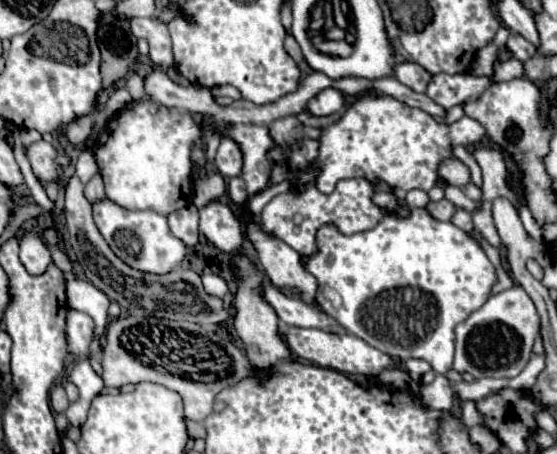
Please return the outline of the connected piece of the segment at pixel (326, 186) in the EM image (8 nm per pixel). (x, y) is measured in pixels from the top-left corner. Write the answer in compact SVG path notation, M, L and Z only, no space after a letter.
M362 94L354 100L352 106L346 108L346 112L340 116L338 122L324 126L320 130L320 138L318 138L318 156L304 168L304 170L296 170L294 172L294 180L292 186L296 186L298 190L302 190L302 184L298 184L298 178L302 176L302 172L306 172L308 168L318 168L318 176L314 178L316 188L322 194L330 194L336 186L338 180L342 178L366 178L368 182L372 182L374 186L378 182L386 182L392 188L400 188L404 192L420 188L424 192L428 192L436 180L438 180L438 166L448 160L454 158L452 150L458 144L464 146L474 146L484 138L484 128L480 126L480 122L462 116L458 122L454 124L444 124L444 122L436 122L430 114L426 114L420 108L410 108L404 102L392 98L392 96L384 96L384 94Z

